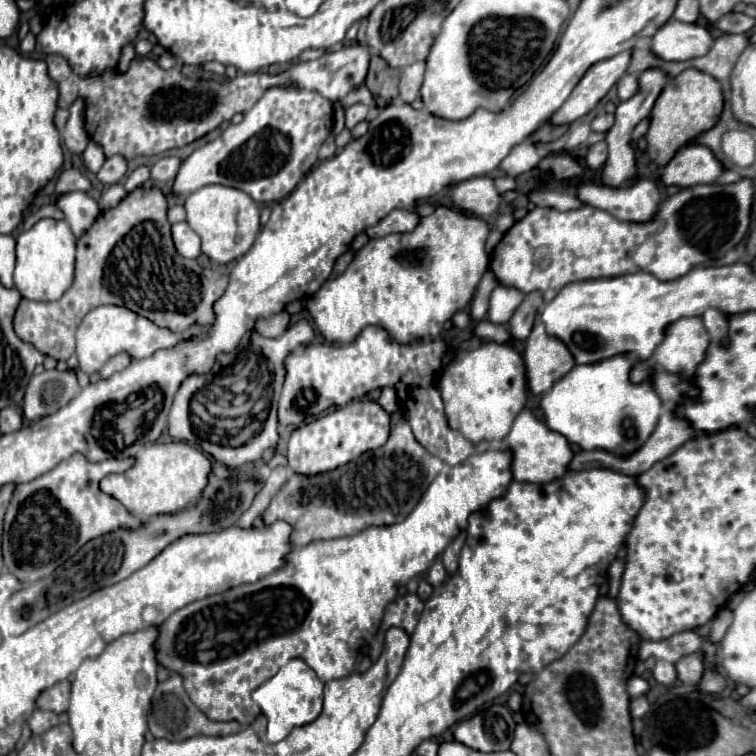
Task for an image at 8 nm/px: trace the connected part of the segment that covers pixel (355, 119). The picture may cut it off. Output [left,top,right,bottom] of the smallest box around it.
[346,103,368,129]

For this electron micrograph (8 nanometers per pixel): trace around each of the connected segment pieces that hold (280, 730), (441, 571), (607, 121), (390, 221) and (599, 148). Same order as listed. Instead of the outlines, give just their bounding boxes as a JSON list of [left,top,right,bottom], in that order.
[[252,667,324,743],[426,559,446,585],[590,113,614,133],[366,209,420,237],[586,141,606,169]]

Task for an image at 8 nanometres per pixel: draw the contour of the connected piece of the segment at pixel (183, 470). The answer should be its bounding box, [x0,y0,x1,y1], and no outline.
[100,443,210,519]

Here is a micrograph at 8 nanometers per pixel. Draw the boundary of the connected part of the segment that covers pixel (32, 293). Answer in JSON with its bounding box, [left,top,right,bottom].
[14,219,76,301]

